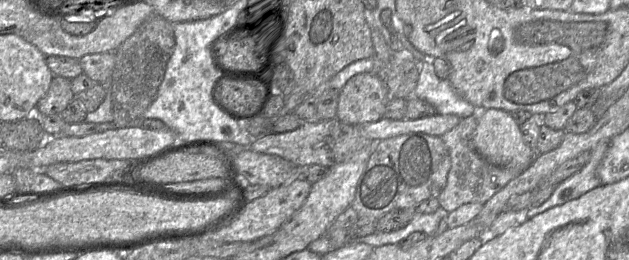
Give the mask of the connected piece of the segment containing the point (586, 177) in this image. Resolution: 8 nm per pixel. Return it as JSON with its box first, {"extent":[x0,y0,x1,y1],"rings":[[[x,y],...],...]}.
{"extent":[523,140,610,218],"rings":[[[610,140],[600,141],[589,154],[589,161],[577,173],[559,183],[552,195],[541,205],[532,207],[523,212],[524,218],[532,218],[550,208],[562,205],[570,200],[576,199],[586,192],[601,186],[597,174],[597,168],[607,150]]]}

